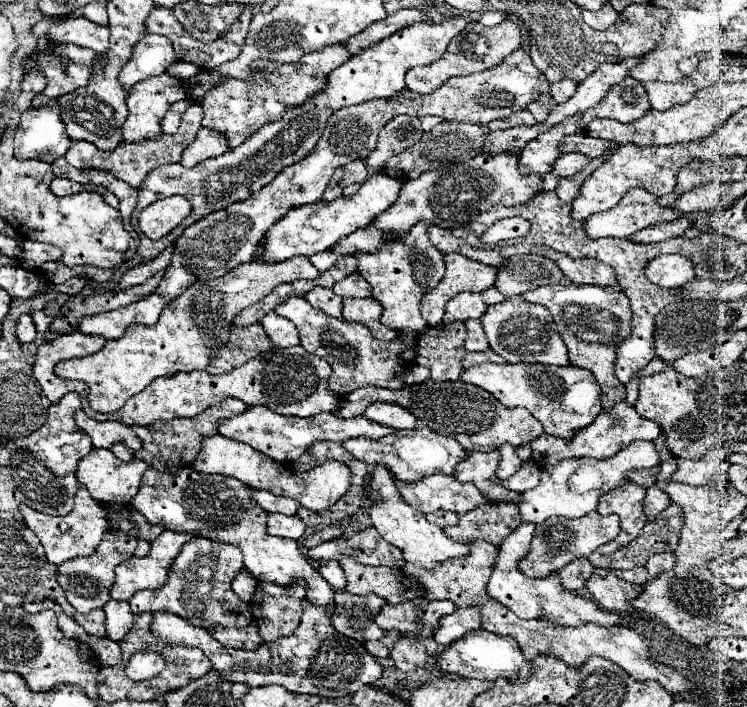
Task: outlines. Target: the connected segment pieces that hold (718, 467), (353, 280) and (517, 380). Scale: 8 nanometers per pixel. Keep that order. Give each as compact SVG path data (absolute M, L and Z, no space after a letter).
M716 447L714 451L708 451L706 457L692 461L692 459L676 459L678 469L670 477L678 483L688 485L708 485L708 483L722 483L728 479L728 455L722 447Z
M352 273L348 275L346 279L338 281L332 291L340 297L370 297L370 285L358 275L358 273Z
M518 363L518 365L476 365L464 369L460 375L462 381L472 383L488 393L492 393L504 407L524 407L528 409L544 427L544 433L554 437L570 439L582 427L588 427L600 413L600 387L594 375L586 369L574 365L554 367L538 363Z

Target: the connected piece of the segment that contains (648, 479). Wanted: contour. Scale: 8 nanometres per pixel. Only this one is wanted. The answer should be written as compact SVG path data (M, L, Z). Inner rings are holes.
M658 463L656 467L652 467L652 469L640 469L640 471L632 471L632 473L628 475L628 479L630 479L630 481L634 481L634 483L638 483L638 485L642 485L642 487L650 487L658 471L660 471L660 463Z

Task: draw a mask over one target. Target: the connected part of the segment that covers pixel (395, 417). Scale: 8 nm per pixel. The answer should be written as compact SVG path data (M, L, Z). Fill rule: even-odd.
M374 403L364 411L364 417L380 425L388 425L396 431L414 429L414 425L418 425L418 419L414 419L414 415L392 403Z

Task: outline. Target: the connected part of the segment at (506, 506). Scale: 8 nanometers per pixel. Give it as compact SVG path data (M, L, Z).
M484 503L474 511L458 515L458 523L448 527L448 537L460 543L472 539L484 539L494 545L500 545L520 525L520 513L516 503Z

